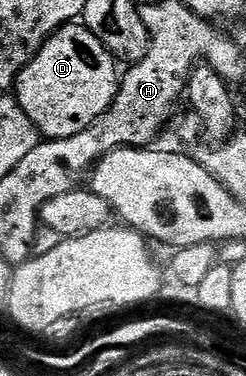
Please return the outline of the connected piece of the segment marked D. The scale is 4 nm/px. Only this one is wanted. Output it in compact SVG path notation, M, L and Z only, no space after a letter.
M81 23L60 27L39 47L18 77L17 101L46 139L64 139L90 128L118 94L120 65Z

